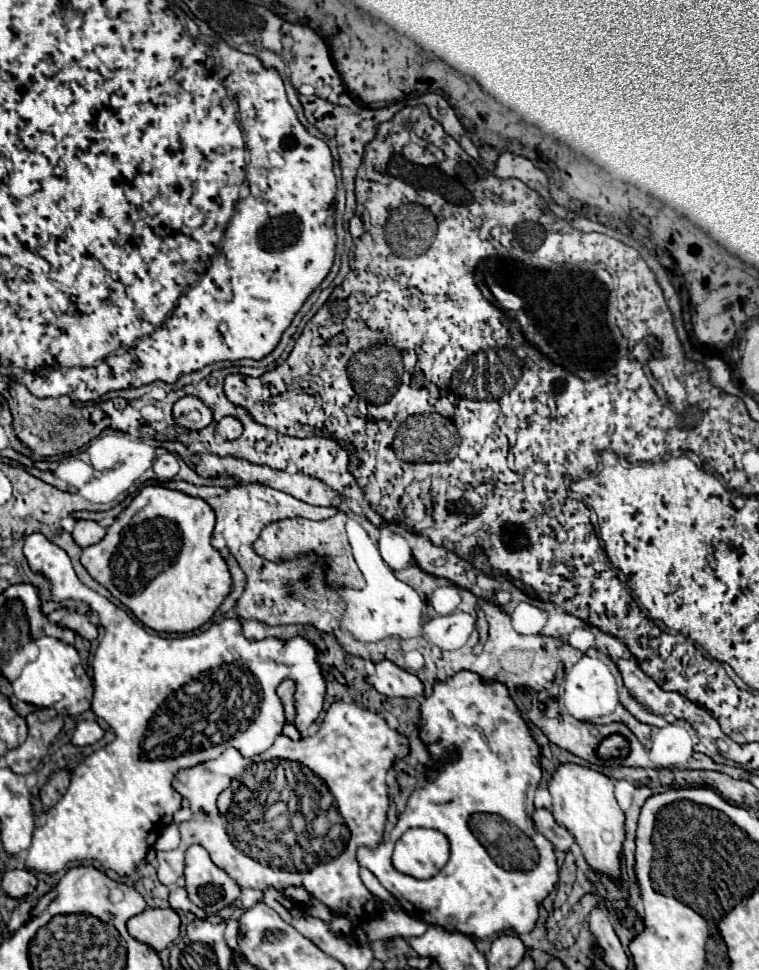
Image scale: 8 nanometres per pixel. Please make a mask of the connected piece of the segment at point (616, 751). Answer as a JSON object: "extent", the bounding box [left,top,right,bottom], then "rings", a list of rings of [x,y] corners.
{"extent":[595,734,627,760],"rings":[[[611,734],[611,738],[603,738],[603,742],[599,742],[595,752],[603,760],[623,758],[623,754],[627,754],[627,738],[623,738],[621,734]]]}

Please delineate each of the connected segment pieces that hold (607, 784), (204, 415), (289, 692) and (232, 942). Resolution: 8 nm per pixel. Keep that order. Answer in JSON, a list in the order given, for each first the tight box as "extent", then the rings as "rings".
[{"extent":[549,764,625,880],"rings":[[[561,764],[549,780],[549,794],[553,798],[553,818],[575,836],[587,864],[617,880],[621,846],[625,840],[625,814],[613,796],[613,780],[587,766]]]},{"extent":[173,396,213,430],"rings":[[[183,396],[173,406],[173,418],[179,426],[187,430],[201,430],[211,424],[213,414],[211,414],[211,408],[205,406],[199,398]]]},{"extent":[277,678,295,720],"rings":[[[289,678],[283,680],[283,682],[279,684],[279,688],[277,688],[277,694],[279,694],[279,698],[281,698],[287,720],[295,720],[295,698],[293,698],[295,691],[295,682],[289,680]]]},{"extent":[225,918,237,952],"rings":[[[229,918],[229,920],[227,920],[225,940],[227,940],[229,948],[235,952],[235,950],[237,950],[237,920],[233,920],[233,918]]]}]

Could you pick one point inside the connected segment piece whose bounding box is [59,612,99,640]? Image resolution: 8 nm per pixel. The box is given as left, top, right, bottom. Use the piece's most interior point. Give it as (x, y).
(78, 622)

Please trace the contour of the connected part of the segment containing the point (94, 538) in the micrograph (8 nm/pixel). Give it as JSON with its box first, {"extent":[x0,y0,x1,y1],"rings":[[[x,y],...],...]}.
{"extent":[71,520,105,548],"rings":[[[77,520],[75,530],[71,534],[73,534],[73,540],[81,548],[85,548],[85,546],[97,544],[105,536],[105,528],[99,526],[97,522],[93,522],[93,520]]]}

